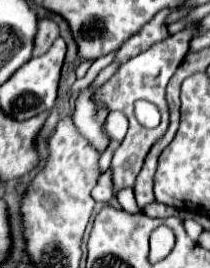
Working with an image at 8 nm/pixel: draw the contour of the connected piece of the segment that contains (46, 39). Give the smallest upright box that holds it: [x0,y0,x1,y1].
[33,19,59,57]

